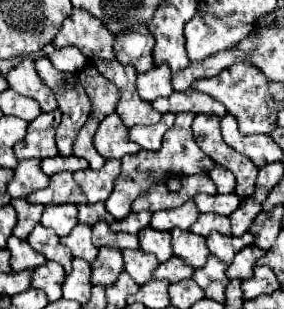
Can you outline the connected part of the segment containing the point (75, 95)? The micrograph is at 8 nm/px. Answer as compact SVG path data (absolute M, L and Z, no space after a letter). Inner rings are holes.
M47 57L35 61L35 71L43 79L43 83L55 93L59 109L63 113L63 121L55 133L59 155L71 155L73 141L89 117L91 101L83 91L81 83L75 79L75 75L57 71Z

